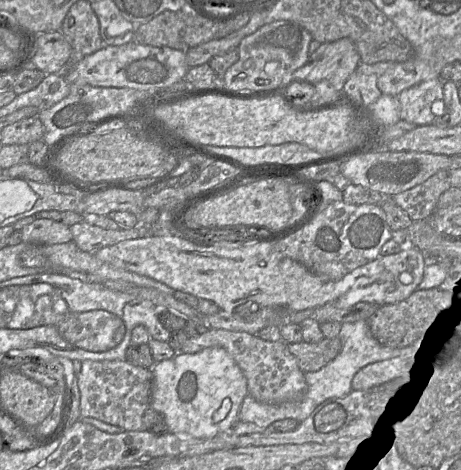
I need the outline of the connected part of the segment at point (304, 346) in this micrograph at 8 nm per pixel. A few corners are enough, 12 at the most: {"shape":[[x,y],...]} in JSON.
{"shape":[[339,337],[287,344],[303,372],[317,370],[340,350]]}

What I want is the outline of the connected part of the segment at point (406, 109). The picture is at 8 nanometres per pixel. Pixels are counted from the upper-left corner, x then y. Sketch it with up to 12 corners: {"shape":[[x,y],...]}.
{"shape":[[440,78],[397,95],[400,119],[432,124],[432,104],[442,100]]}

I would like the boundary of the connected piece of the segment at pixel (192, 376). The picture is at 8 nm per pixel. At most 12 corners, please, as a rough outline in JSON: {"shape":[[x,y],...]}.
{"shape":[[223,348],[152,368],[150,407],[167,431],[231,428],[247,380]]}

